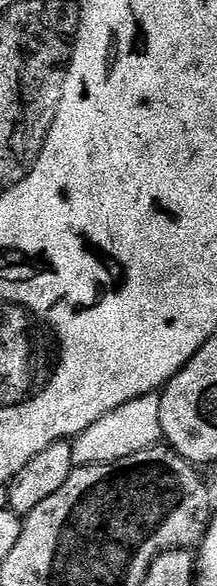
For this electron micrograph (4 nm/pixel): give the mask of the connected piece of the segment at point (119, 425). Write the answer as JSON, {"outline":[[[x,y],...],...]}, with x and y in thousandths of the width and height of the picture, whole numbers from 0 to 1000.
{"outline":[[[737,674],[645,676],[512,700],[512,706],[475,706],[456,720],[401,727],[401,734],[364,739],[332,753],[341,794],[359,799],[396,799],[410,792],[548,788],[567,782],[737,759],[751,751],[733,720],[737,691]]]}

